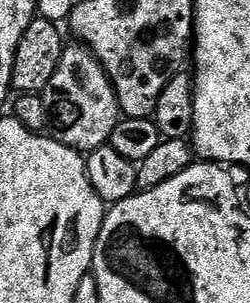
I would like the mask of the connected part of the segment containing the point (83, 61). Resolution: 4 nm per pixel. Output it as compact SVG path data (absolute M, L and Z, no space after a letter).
M72 43L65 48L58 71L54 71L54 79L50 79L42 96L48 108L50 129L56 140L71 149L79 149L85 155L109 144L114 127L122 120L120 104L108 72L83 43Z

